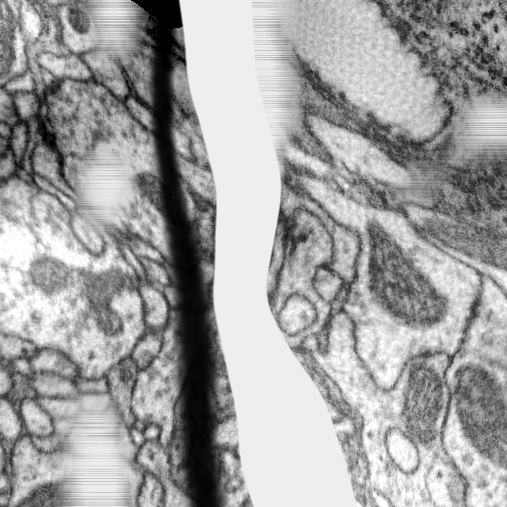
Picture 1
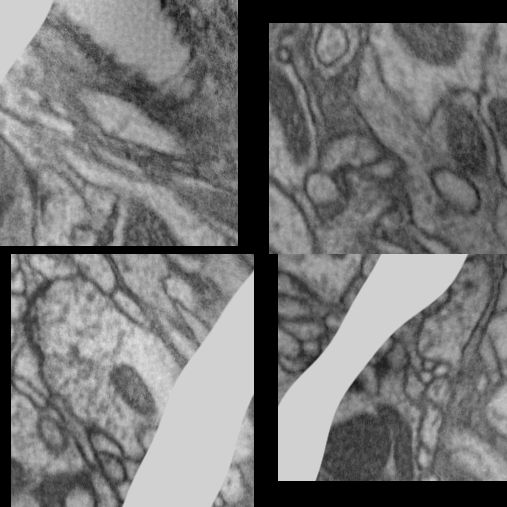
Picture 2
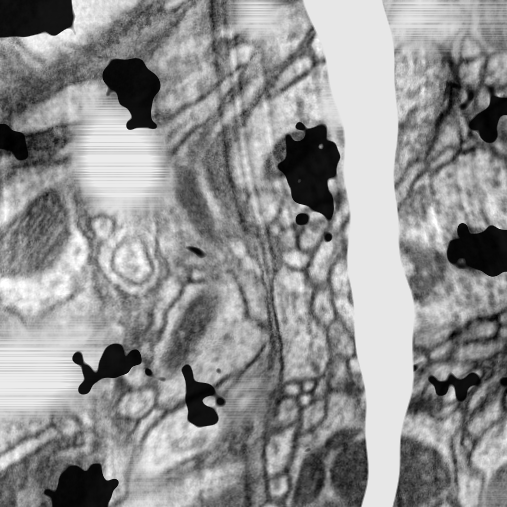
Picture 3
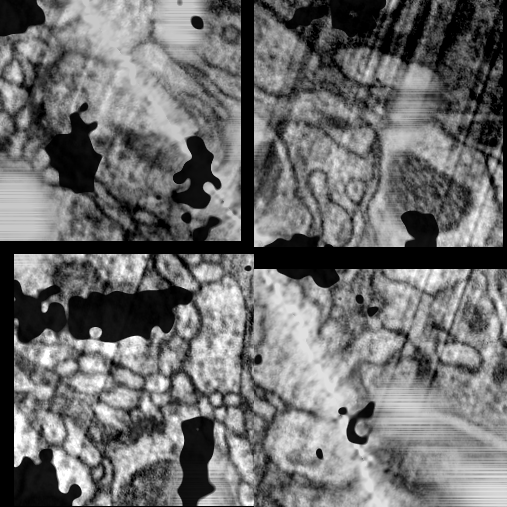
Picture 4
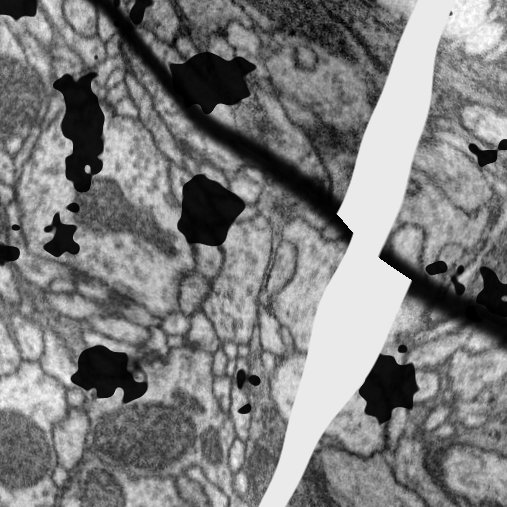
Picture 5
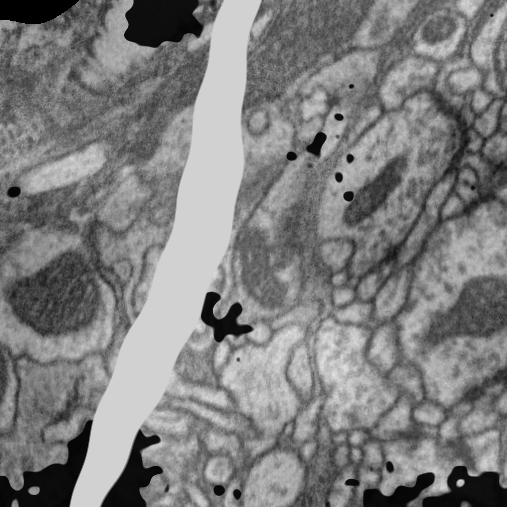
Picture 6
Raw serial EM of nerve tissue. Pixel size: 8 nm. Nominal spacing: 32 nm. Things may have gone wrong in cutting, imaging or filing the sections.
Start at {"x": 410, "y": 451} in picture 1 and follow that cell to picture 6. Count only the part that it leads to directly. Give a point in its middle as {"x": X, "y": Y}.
{"x": 66, "y": 430}

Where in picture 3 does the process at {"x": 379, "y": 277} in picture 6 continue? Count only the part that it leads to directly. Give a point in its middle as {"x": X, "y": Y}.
{"x": 309, "y": 239}

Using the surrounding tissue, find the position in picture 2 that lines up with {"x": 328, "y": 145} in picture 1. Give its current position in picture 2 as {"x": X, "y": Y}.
{"x": 85, "y": 108}

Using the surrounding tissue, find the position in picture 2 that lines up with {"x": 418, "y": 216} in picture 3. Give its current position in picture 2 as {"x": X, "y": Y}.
{"x": 55, "y": 448}

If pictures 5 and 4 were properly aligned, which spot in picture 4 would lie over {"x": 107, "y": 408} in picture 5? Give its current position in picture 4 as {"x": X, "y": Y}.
{"x": 123, "y": 473}

